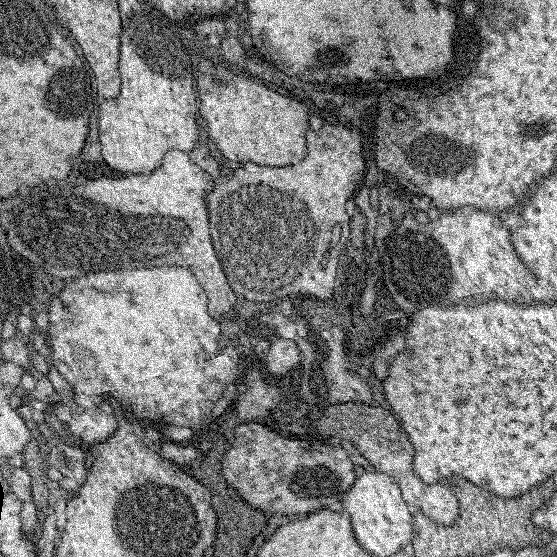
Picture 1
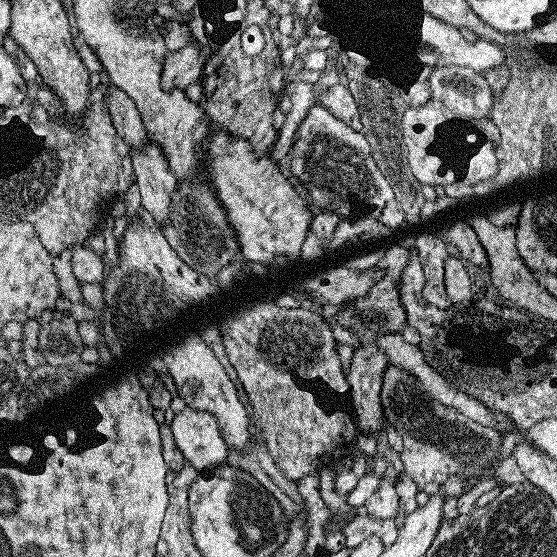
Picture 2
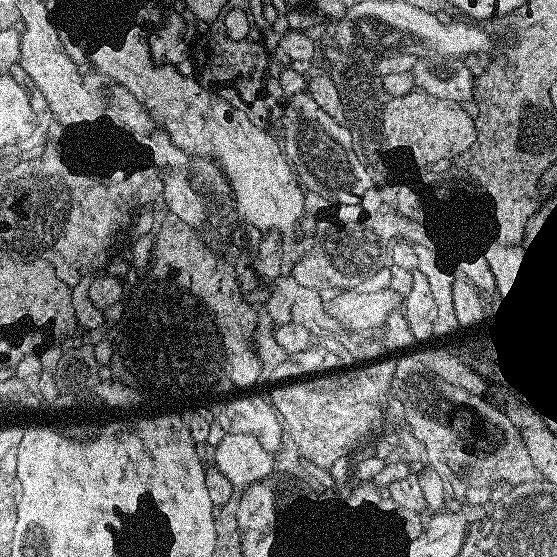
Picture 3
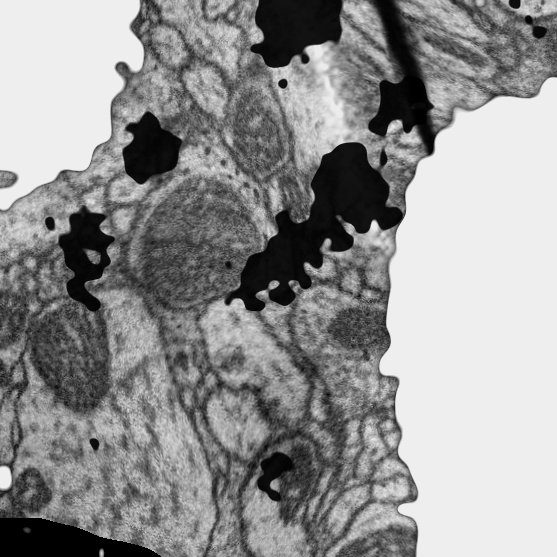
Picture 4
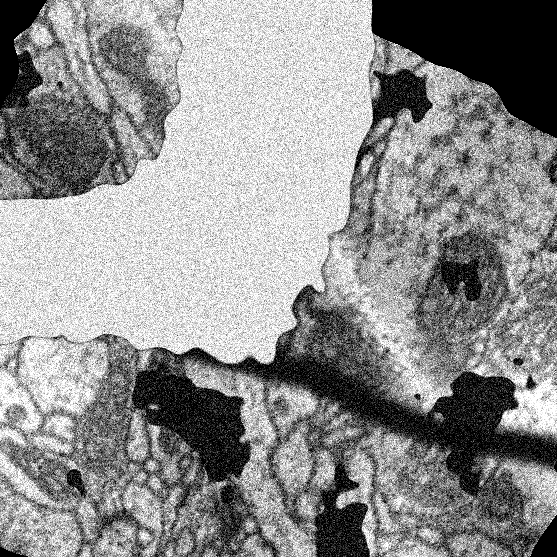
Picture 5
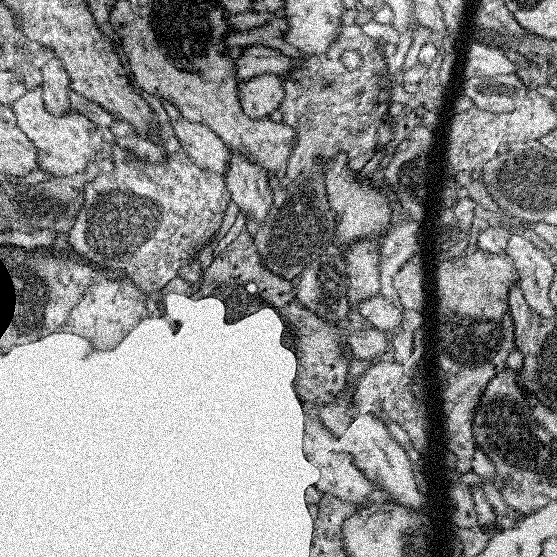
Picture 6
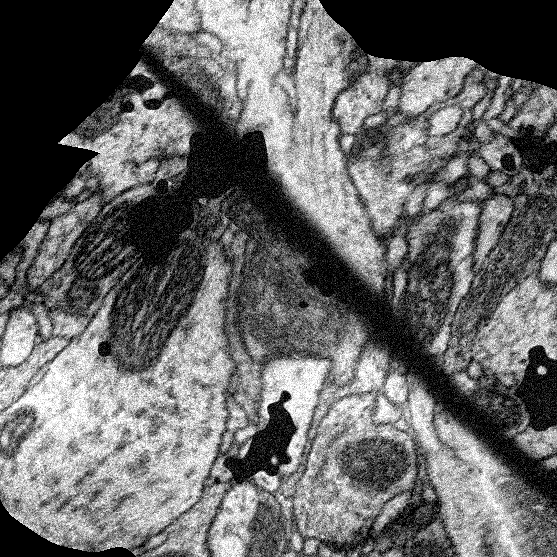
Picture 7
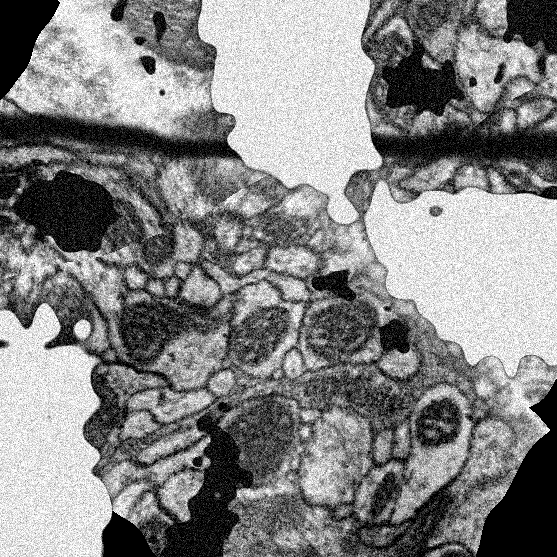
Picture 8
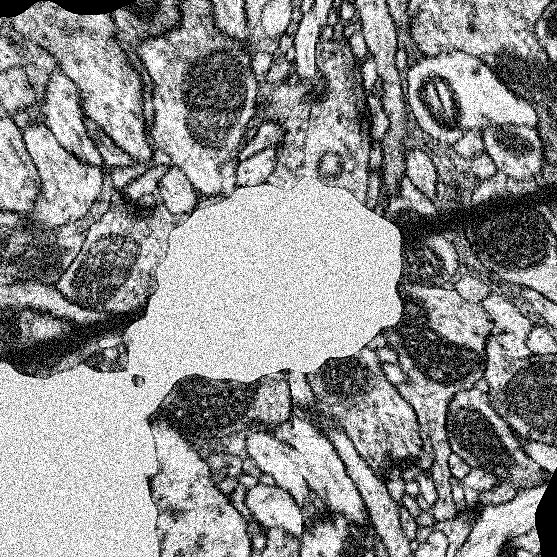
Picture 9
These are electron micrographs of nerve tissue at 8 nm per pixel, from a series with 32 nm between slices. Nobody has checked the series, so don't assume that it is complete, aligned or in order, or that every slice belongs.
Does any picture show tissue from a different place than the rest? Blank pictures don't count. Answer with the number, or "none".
1

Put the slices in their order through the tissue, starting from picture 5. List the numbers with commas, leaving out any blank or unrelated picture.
5, 7, 3, 2, 4, 6, 8, 9

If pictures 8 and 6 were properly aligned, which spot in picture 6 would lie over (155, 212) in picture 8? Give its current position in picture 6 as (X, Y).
(360, 393)

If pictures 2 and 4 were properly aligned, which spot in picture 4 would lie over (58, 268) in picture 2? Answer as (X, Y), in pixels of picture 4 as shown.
(86, 199)

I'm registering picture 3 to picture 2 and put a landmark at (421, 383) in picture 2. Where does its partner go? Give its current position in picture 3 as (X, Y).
(431, 366)

